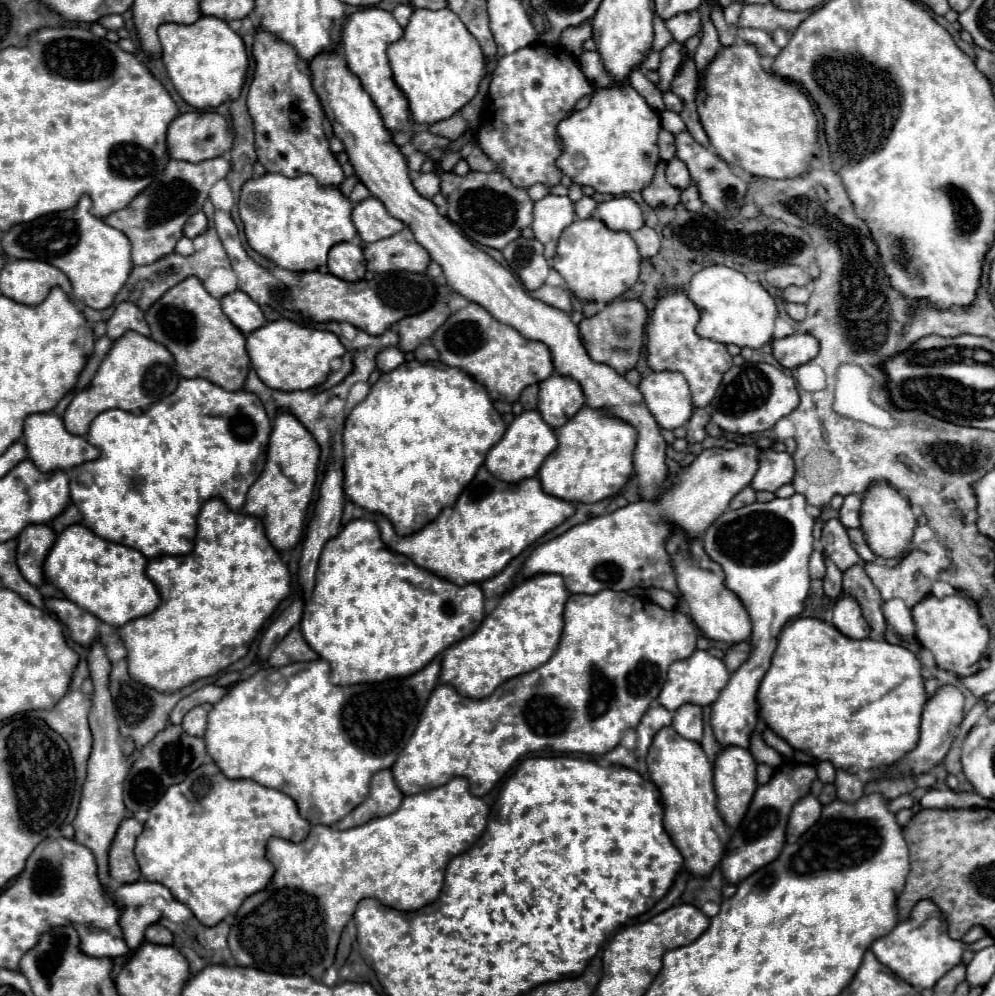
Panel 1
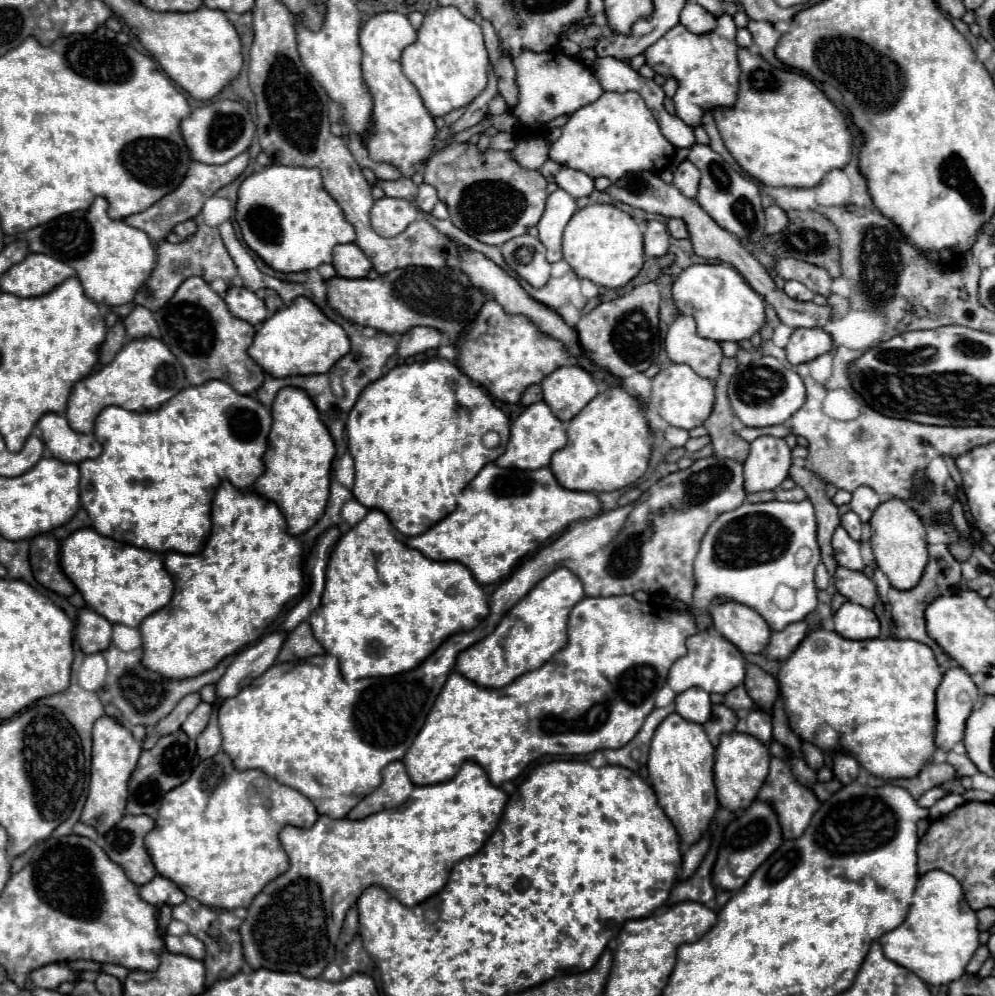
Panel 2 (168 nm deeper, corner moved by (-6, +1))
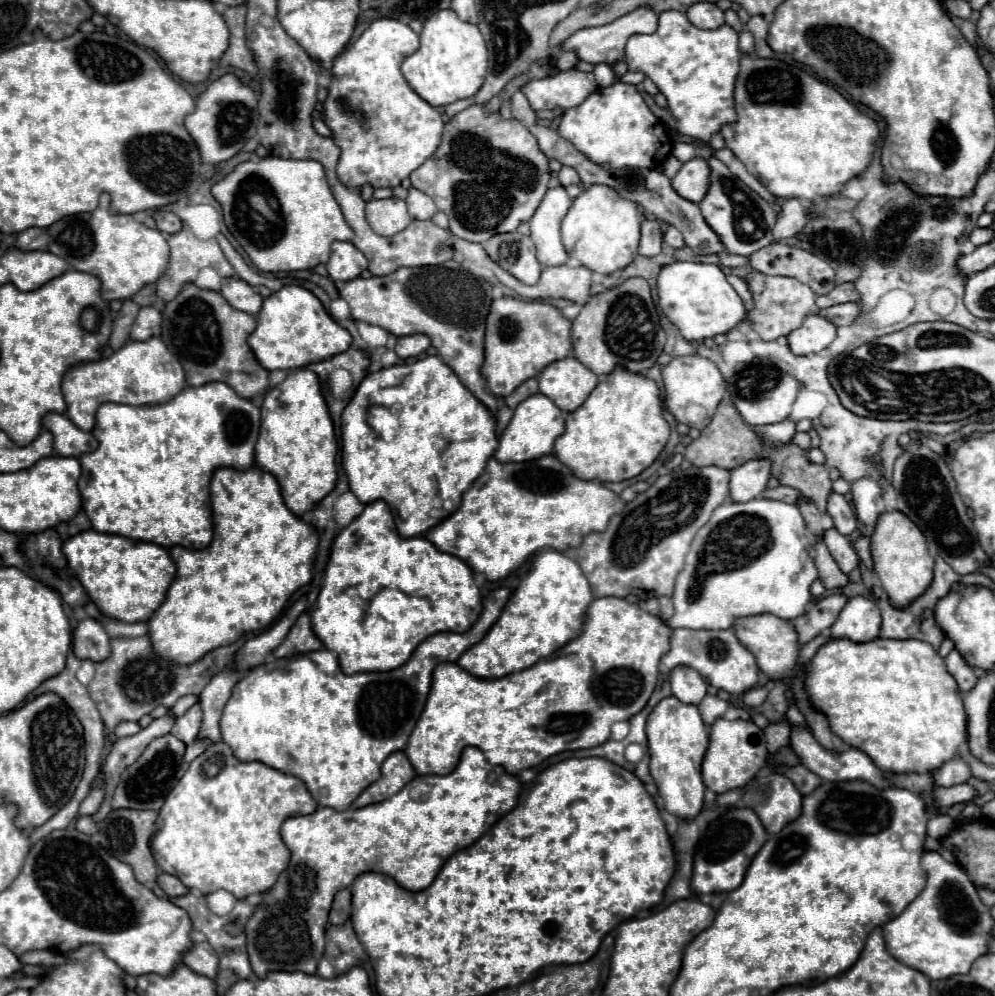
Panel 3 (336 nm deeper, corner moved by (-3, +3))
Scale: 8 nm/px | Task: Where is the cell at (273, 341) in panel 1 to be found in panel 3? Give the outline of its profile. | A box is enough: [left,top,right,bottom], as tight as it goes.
[248,285,352,371]

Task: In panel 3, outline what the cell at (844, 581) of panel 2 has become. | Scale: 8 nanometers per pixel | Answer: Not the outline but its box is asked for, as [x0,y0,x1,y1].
[814,541,848,589]

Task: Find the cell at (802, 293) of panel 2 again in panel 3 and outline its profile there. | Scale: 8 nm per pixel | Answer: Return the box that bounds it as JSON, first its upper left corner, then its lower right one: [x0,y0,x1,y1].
[744,271,816,341]

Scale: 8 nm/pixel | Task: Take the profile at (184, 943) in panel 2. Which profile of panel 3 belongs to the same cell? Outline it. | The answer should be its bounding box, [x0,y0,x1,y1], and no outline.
[184,943,218,979]

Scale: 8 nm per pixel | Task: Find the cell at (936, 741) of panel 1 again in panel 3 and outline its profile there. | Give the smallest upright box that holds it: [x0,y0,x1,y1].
[944,649,978,693]

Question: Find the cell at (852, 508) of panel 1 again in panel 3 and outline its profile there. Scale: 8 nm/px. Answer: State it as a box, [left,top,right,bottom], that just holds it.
[852,479,884,529]

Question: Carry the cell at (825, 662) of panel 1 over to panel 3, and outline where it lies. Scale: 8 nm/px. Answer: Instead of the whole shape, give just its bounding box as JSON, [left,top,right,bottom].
[804,639,968,773]

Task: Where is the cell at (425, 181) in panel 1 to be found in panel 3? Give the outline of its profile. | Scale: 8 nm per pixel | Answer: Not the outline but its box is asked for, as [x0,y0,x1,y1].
[406,187,438,221]

